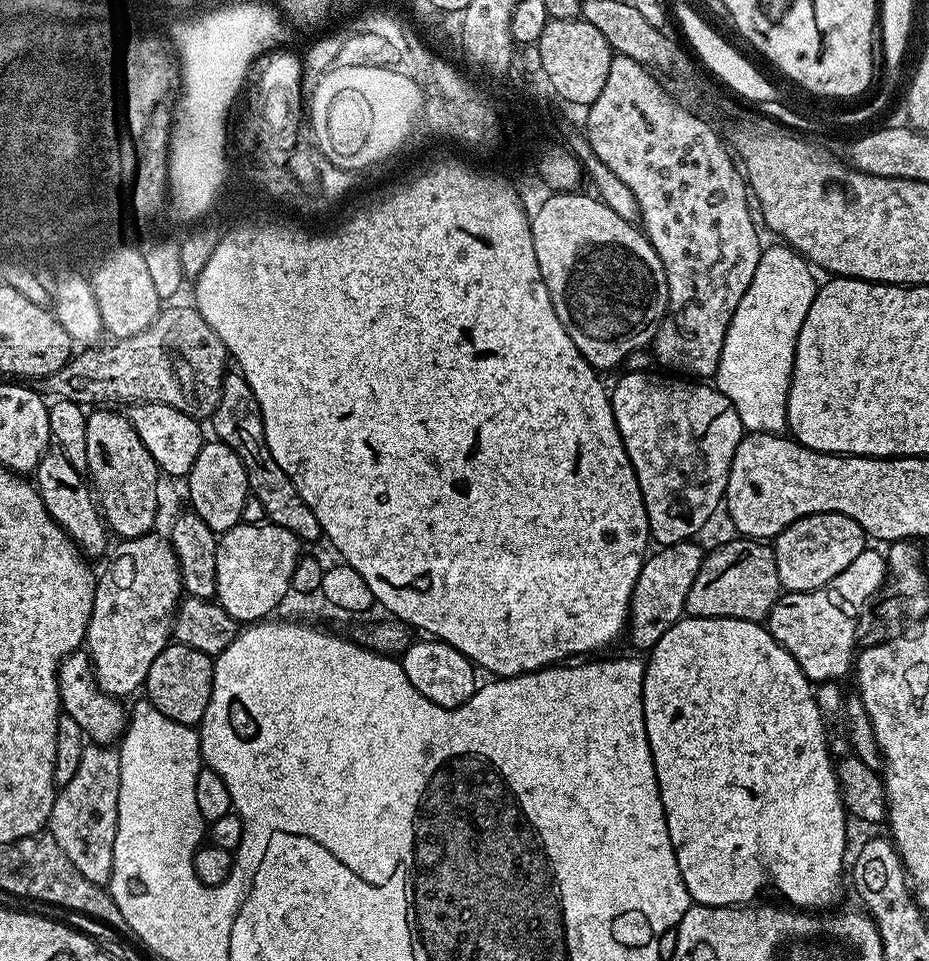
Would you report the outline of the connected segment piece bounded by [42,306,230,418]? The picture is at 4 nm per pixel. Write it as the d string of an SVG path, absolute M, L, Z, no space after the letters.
M165 307L152 325L142 330L142 334L113 339L108 343L112 344L101 343L85 347L88 348L85 352L77 351L56 373L43 377L43 391L53 392L53 397L72 400L81 406L128 400L174 406L174 410L187 416L211 417L224 389L230 357L218 334L210 330L195 307Z

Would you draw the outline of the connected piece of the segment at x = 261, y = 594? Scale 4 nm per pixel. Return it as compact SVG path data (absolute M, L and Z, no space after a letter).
M265 522L263 524L246 524L239 523L236 524L229 532L223 533L219 537L218 543L216 545L216 595L215 599L220 603L222 607L226 610L226 614L234 617L237 622L260 622L265 618L271 617L272 612L280 603L284 600L284 595L289 595L291 586L292 586L292 575L294 574L294 566L300 560L302 555L302 542L299 540L296 535L290 530L286 530L282 526L271 522Z

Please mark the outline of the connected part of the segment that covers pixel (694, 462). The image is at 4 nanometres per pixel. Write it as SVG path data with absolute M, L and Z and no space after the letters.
M651 371L646 372L627 372L623 373L623 377L616 385L611 385L610 399L612 401L612 409L614 410L614 418L616 425L620 431L620 437L624 443L626 454L630 458L630 462L634 466L634 474L638 478L638 486L642 490L642 498L646 506L646 514L648 515L648 531L653 541L657 540L657 545L667 546L670 544L681 544L684 540L693 539L704 528L704 523L711 518L716 512L716 507L721 507L724 500L724 491L728 489L728 475L732 469L732 459L740 445L740 439L746 434L744 423L738 418L738 410L730 402L730 398L726 398L726 394L722 394L719 388L708 382L684 382L688 384L676 384L677 377L668 374L665 380L659 380L658 377L652 376Z

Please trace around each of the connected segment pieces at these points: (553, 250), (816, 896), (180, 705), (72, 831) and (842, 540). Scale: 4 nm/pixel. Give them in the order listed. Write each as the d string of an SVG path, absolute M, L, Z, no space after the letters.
M580 190L571 192L558 192L549 195L549 200L544 200L540 204L540 209L531 213L532 222L532 241L534 242L534 258L538 258L538 270L542 274L542 282L546 282L546 290L550 294L550 302L558 314L558 322L570 334L574 346L578 346L581 354L588 359L589 364L597 370L603 368L620 368L631 352L651 345L657 330L657 325L664 318L664 313L668 311L668 283L666 282L666 270L650 243L647 236L635 223L624 221L609 206L603 203L595 195L583 196Z
M685 615L674 626L670 626L670 630L658 638L646 656L644 721L666 814L666 826L670 830L670 842L676 851L678 870L682 874L682 882L686 882L689 897L698 904L731 908L751 905L763 897L760 896L763 892L773 892L781 896L776 898L796 910L831 909L828 907L840 896L840 879L846 876L844 851L848 848L850 816L840 797L840 783L836 780L834 760L829 751L830 732L824 729L826 719L819 710L813 681L806 678L798 662L794 662L791 654L768 633L767 627L754 620L690 615Z
M168 643L162 654L154 658L148 676L144 679L146 699L158 706L166 718L174 718L174 722L199 725L210 702L213 663L213 657L202 654L202 650L194 650L185 644Z
M88 746L78 762L74 778L57 791L48 819L47 831L58 842L62 854L77 862L114 858L114 838L118 826L118 790L120 789L120 754L112 746Z
M819 512L794 521L774 540L781 589L784 592L813 592L826 586L830 578L842 574L842 570L846 570L846 566L850 566L858 554L865 552L864 540L864 528L858 526L854 518L837 512Z

